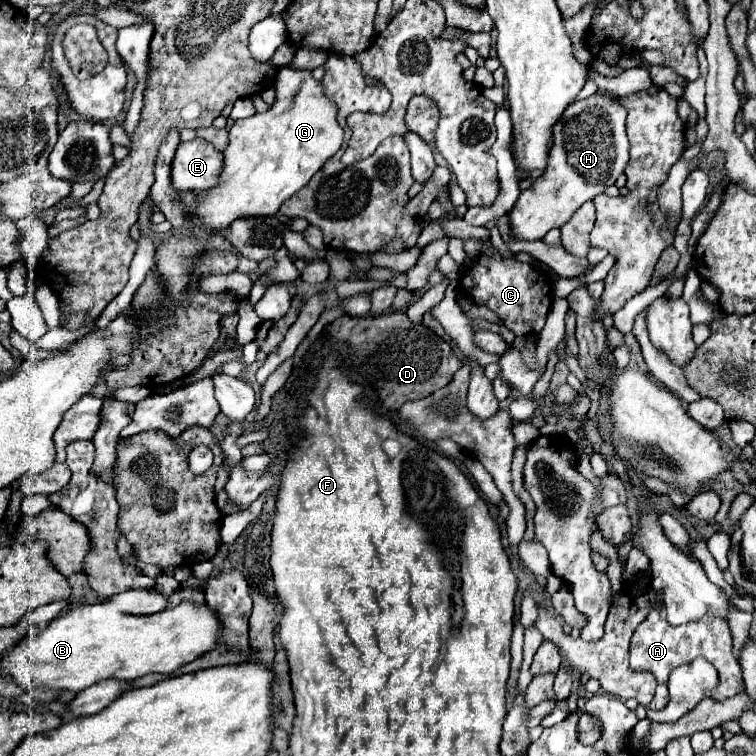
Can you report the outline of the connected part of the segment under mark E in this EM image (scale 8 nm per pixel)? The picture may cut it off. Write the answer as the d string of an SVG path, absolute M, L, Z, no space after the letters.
M202 138L180 142L172 158L172 186L182 190L206 190L218 184L222 168L220 152Z

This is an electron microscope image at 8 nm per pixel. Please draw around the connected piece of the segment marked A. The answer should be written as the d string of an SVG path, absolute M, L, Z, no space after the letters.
M656 606L644 622L636 628L630 642L629 665L634 672L650 672L657 682L668 682L668 674L694 658L704 656L718 672L718 690L714 698L723 701L744 690L741 668L732 654L732 634L728 622L688 622L682 626L670 626L664 614L664 606Z

